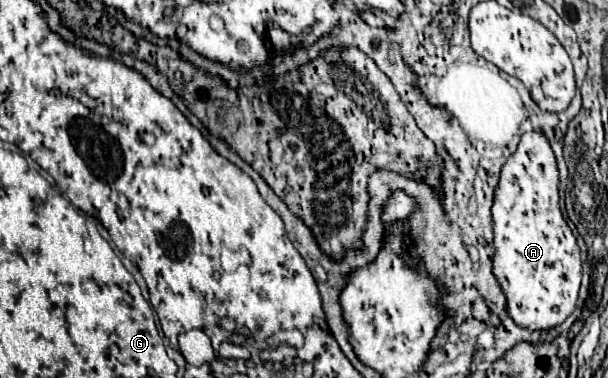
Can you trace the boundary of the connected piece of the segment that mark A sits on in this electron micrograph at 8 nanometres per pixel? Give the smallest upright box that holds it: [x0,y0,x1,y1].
[492,130,582,330]

